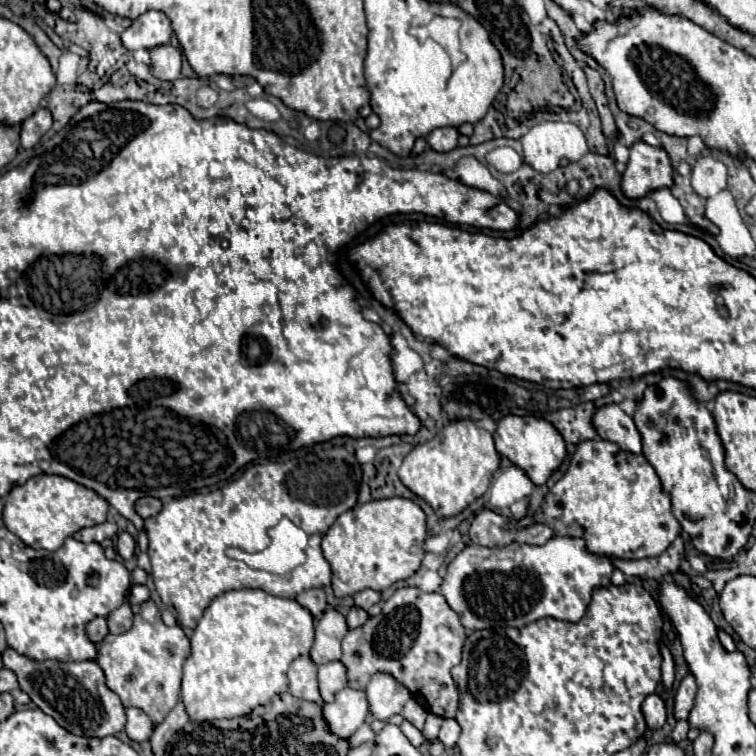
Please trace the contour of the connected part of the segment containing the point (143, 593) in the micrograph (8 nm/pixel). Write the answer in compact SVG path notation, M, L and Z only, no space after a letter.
M132 585L132 589L130 589L130 595L128 595L128 603L144 603L146 599L150 597L150 593L148 593L148 589L146 589L146 585Z

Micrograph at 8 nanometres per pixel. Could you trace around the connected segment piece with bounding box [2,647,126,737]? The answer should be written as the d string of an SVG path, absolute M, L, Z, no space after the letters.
M6 649L2 653L4 667L12 669L18 677L22 691L30 695L30 699L54 721L74 735L84 737L108 737L116 735L126 725L126 713L120 697L108 689L104 671L96 661L80 661L80 663L64 663L60 661L32 661L24 655L18 655L14 649Z

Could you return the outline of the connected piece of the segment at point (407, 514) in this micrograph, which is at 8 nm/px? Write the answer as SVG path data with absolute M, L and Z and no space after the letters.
M404 497L368 501L342 513L322 539L322 553L334 577L334 595L348 597L362 589L382 591L396 581L408 579L420 569L424 539L426 515L416 503Z

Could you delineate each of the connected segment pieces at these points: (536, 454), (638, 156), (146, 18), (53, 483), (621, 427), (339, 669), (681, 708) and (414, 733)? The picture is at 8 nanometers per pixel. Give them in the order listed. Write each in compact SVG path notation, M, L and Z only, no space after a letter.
M516 415L502 417L496 425L494 441L496 441L498 455L522 467L526 475L530 475L530 481L534 485L544 485L566 457L566 445L560 433L554 429L552 423L536 417L516 417Z
M636 141L622 175L622 191L630 199L640 199L654 189L672 187L672 163L662 147Z
M146 11L122 33L122 43L128 51L154 49L170 43L170 37L170 19L162 11Z
M42 473L28 479L24 485L14 487L4 497L2 521L4 527L18 535L18 539L22 539L28 547L56 551L64 539L72 537L76 531L104 523L108 517L108 507L110 505L92 489L60 475Z
M604 405L594 415L596 431L602 439L616 443L624 451L630 453L642 453L642 441L640 433L634 425L634 419L626 415L618 405Z
M332 661L318 667L318 687L324 701L332 701L334 693L346 687L346 667L340 661Z
M686 675L676 691L674 697L674 717L676 719L688 719L688 713L694 705L694 697L696 697L696 681L692 675Z
M404 721L404 723L400 725L400 729L402 729L402 733L406 735L406 739L410 739L410 743L414 743L414 747L422 747L422 745L424 745L424 737L422 737L422 733L420 733L412 723Z

